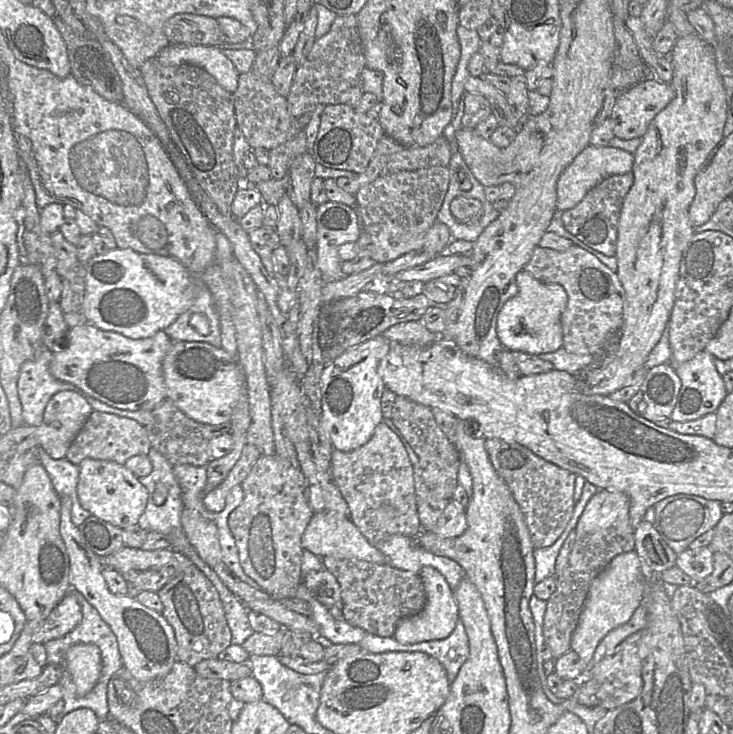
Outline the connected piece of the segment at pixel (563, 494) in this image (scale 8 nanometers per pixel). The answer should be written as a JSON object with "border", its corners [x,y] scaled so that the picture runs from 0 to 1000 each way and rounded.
{"border":[[[671,597],[662,598],[660,609],[673,638],[696,666],[715,702],[729,747],[750,745],[782,702],[786,646],[742,627],[707,604]]]}

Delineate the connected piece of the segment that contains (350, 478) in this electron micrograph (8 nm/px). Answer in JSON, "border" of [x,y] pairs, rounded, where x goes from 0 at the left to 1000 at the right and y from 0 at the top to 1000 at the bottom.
{"border":[[[524,575],[492,609],[476,616],[454,610],[452,631],[457,658],[477,695],[476,707],[506,741],[538,728],[565,734],[576,725],[563,634],[544,595]]]}

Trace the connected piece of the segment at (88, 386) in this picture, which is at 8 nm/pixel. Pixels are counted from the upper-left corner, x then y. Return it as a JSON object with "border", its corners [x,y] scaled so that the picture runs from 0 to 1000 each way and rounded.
{"border":[[[124,441],[94,447],[91,469],[85,478],[72,480],[67,505],[76,516],[97,522],[123,541],[149,553],[175,560],[209,560],[228,544],[221,495],[236,470],[224,451],[199,462],[177,462],[162,454],[138,450]]]}

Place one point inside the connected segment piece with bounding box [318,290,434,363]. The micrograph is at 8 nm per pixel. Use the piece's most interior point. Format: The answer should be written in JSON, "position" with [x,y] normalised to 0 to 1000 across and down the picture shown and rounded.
{"position":[471,440]}

